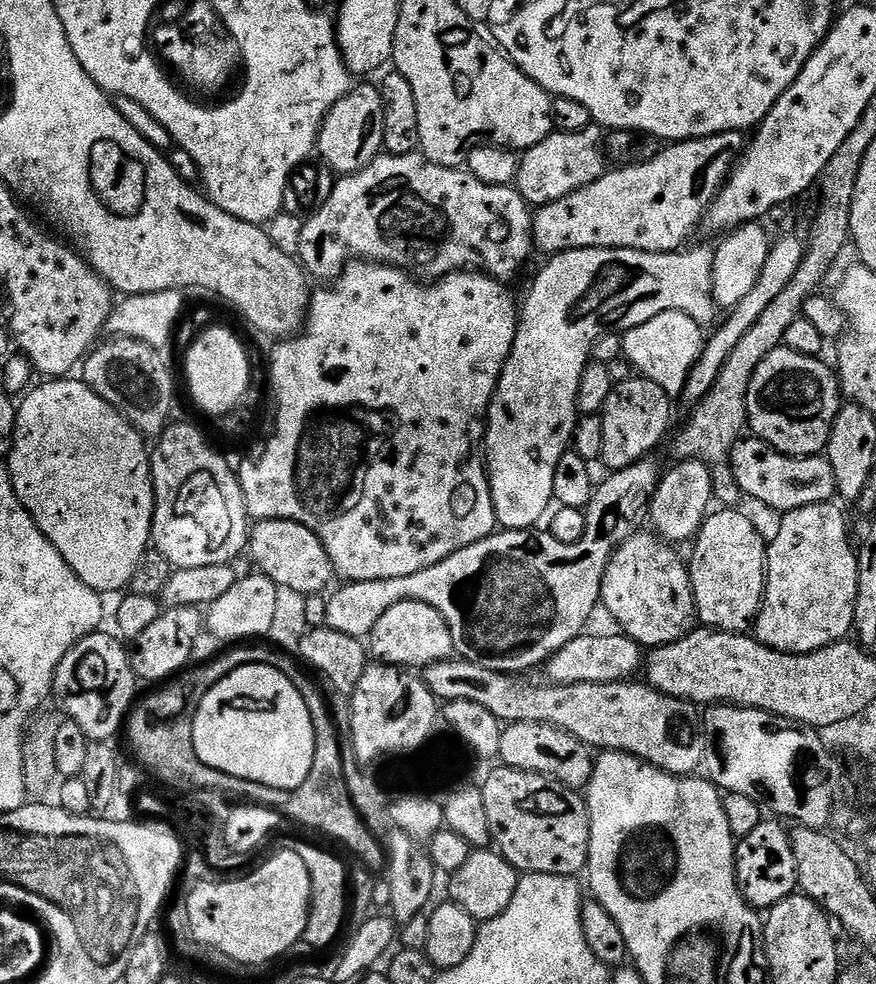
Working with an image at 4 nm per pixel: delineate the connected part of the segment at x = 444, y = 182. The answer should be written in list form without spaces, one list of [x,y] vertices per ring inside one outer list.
[[[381,154],[360,172],[341,175],[326,206],[304,220],[298,260],[305,273],[317,276],[320,282],[339,280],[344,267],[357,260],[401,268],[424,282],[435,282],[461,270],[475,270],[501,282],[512,282],[534,253],[533,215],[533,209],[515,187],[486,186],[466,170],[436,164],[423,154]]]

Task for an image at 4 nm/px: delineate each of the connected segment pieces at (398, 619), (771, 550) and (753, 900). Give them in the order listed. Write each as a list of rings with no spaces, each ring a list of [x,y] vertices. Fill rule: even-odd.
[[[407,600],[398,602],[398,606],[390,606],[390,610],[378,618],[378,626],[374,626],[370,637],[370,652],[379,663],[405,670],[423,670],[430,664],[449,659],[454,649],[452,635],[442,614],[438,614],[434,606],[426,606],[426,602]]]
[[[836,502],[811,504],[779,517],[780,529],[768,544],[764,601],[754,625],[756,640],[767,648],[801,656],[839,644],[852,632],[858,552],[848,541],[848,520],[839,506]]]
[[[776,818],[761,819],[760,825],[750,834],[739,837],[736,846],[736,881],[742,898],[750,907],[757,910],[767,910],[782,902],[782,898],[793,895],[797,891],[796,867],[794,866],[794,846],[789,829]]]

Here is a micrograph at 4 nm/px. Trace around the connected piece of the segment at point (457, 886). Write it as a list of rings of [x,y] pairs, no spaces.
[[[491,847],[472,851],[470,858],[466,858],[466,862],[462,865],[462,870],[451,873],[449,879],[452,881],[448,884],[448,892],[456,904],[437,903],[427,913],[429,926],[465,928],[469,934],[475,933],[478,922],[498,918],[498,914],[502,914],[502,910],[510,906],[510,902],[514,899],[514,890],[518,890],[520,877],[521,873],[517,872],[510,862],[506,862],[506,858],[500,855],[499,851]]]

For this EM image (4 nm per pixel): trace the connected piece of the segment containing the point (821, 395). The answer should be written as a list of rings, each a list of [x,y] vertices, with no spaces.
[[[781,346],[754,370],[748,391],[747,427],[755,439],[766,441],[787,456],[819,456],[827,449],[842,393],[833,369],[822,361]]]

